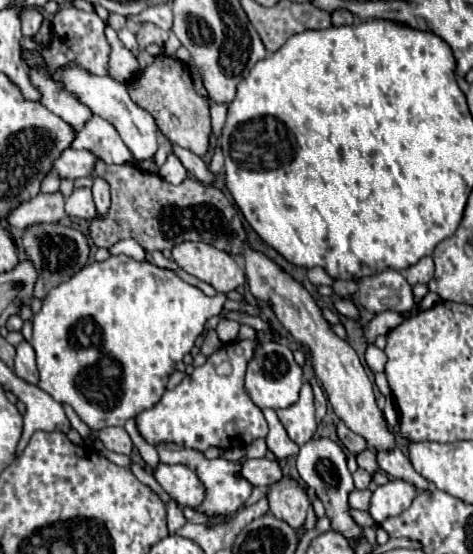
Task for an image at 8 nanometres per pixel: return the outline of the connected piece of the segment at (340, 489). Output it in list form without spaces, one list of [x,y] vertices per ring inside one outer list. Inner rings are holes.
[[[322,437],[322,439],[310,439],[306,445],[300,447],[300,453],[296,457],[296,469],[300,473],[300,477],[304,479],[304,483],[316,491],[316,495],[320,497],[320,501],[326,507],[326,515],[332,521],[332,529],[342,533],[344,537],[358,537],[358,525],[354,523],[354,519],[348,513],[348,493],[354,489],[352,483],[352,475],[346,467],[346,455],[344,449],[332,441],[330,437]]]

